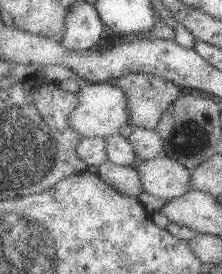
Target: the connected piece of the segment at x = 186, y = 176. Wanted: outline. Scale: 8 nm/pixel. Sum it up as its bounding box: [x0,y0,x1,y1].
[135,154,193,201]

